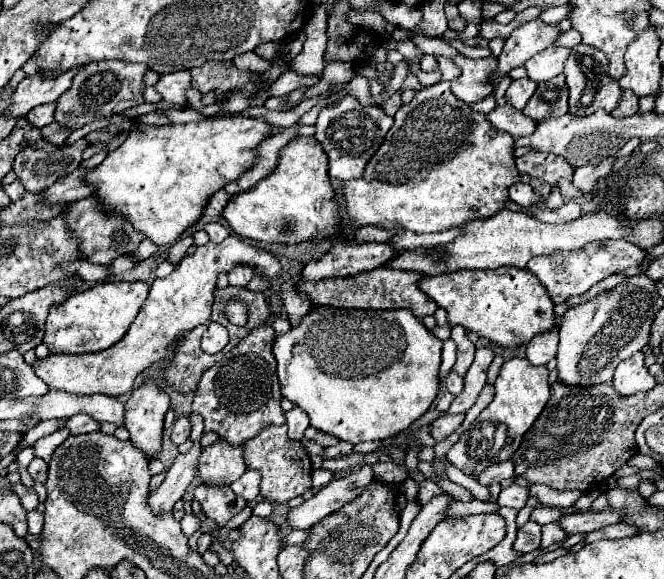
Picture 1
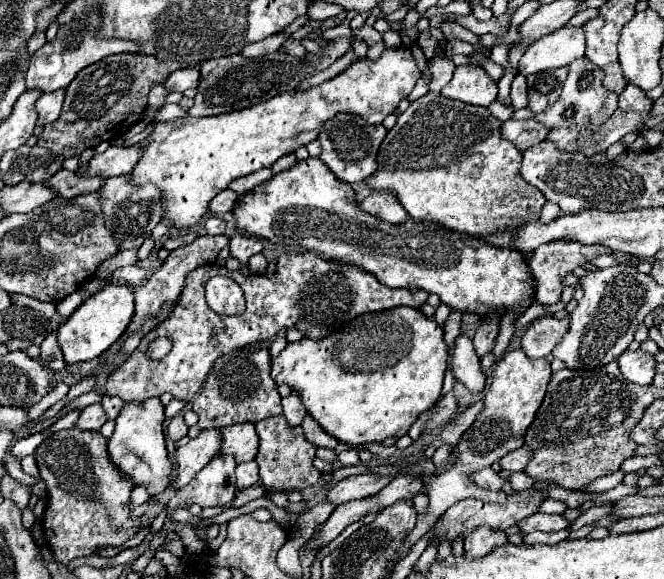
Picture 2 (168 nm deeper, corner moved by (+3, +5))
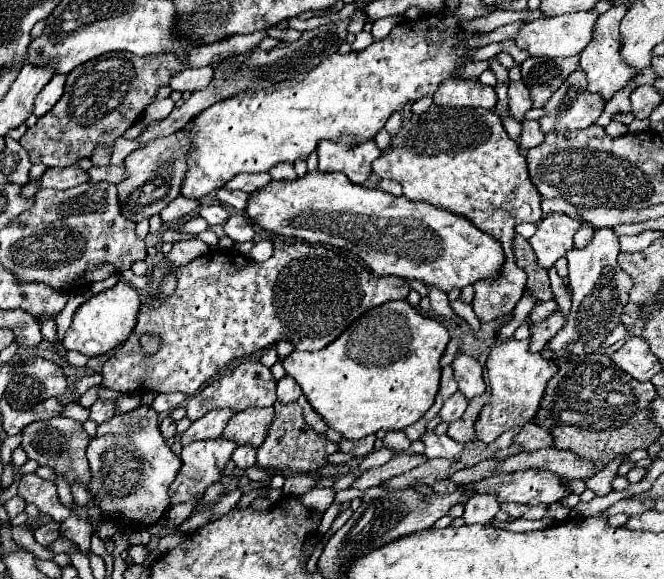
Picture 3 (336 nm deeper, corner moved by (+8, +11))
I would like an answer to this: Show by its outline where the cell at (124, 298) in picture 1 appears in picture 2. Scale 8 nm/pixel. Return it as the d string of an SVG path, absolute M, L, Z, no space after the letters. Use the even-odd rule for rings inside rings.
M108 284L88 300L84 300L60 326L58 326L58 346L64 352L66 362L84 362L106 352L126 330L134 314L134 294L128 286Z

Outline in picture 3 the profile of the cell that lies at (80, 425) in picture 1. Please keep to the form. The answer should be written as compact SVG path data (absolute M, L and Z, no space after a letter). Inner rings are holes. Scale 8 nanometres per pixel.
M97 400L97 404L91 406L91 416L89 420L97 422L97 424L103 424L107 422L109 418L113 418L117 414L117 404L115 400Z

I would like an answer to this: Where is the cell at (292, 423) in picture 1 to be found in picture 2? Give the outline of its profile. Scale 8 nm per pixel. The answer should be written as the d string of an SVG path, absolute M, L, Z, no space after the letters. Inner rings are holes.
M296 392L282 398L282 408L284 408L284 416L288 420L288 426L300 426L302 418L306 416L306 410L304 410L304 406L302 406Z

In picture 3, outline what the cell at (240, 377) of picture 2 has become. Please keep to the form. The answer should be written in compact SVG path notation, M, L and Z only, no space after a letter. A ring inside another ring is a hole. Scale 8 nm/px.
M241 362L233 372L223 374L217 378L213 384L205 386L197 396L191 396L185 404L187 418L197 420L205 416L209 410L215 408L231 408L235 412L245 410L245 408L263 408L263 406L273 406L277 396L275 396L275 378L271 376L271 370L265 368L261 362Z

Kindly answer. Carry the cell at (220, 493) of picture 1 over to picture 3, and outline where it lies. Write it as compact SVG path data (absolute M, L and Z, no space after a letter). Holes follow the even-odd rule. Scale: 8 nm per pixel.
M209 438L187 444L181 452L183 468L169 490L171 504L187 502L217 482L235 448L237 444L225 438Z

